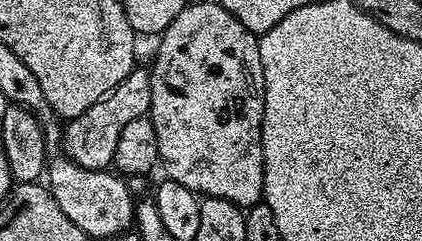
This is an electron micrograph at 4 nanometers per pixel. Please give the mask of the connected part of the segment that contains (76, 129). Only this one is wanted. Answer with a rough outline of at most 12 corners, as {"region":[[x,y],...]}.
{"region":[[134,69],[62,127],[82,169],[113,166],[118,137],[150,109],[150,74]]}

